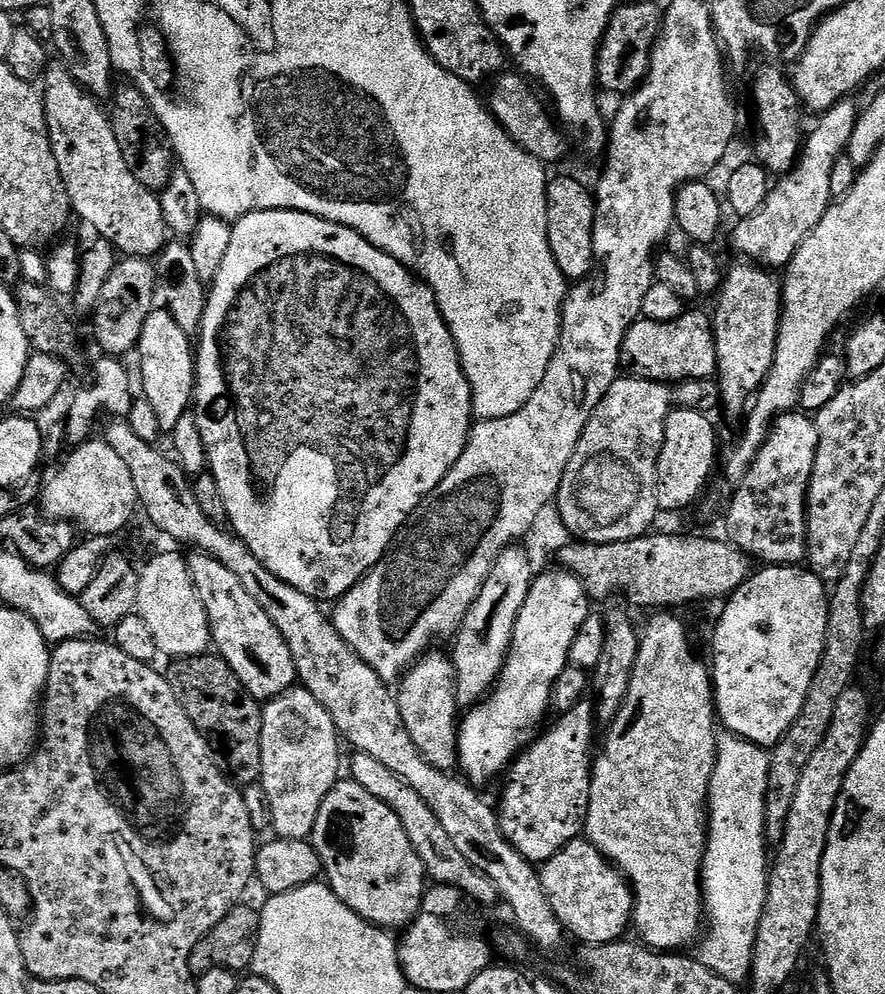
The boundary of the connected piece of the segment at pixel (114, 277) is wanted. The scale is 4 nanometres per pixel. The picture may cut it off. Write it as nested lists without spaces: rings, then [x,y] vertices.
[[[124,256],[117,259],[114,270],[110,270],[110,278],[106,278],[106,286],[102,286],[102,294],[96,303],[94,319],[96,319],[96,340],[100,343],[101,353],[109,357],[121,357],[137,347],[142,338],[144,316],[153,311],[152,299],[158,296],[158,268],[147,256]]]

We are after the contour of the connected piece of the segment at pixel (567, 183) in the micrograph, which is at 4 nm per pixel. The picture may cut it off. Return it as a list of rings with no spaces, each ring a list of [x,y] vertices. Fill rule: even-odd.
[[[560,176],[548,185],[548,241],[565,280],[584,279],[594,267],[596,202],[590,188],[572,176]]]

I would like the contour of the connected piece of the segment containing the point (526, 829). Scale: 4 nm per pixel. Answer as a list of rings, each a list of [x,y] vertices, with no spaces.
[[[581,702],[563,713],[559,719],[545,736],[537,735],[532,743],[517,755],[507,773],[509,784],[504,788],[504,797],[500,800],[500,806],[498,804],[499,822],[504,835],[525,859],[533,862],[549,860],[555,852],[577,839],[586,828],[594,763],[592,739],[596,736],[598,717],[591,703],[588,705],[588,702]]]

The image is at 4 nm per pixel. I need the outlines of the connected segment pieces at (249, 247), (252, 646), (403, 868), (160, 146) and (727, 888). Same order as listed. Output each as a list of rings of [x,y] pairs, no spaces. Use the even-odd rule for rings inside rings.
[[[269,208],[259,212],[248,212],[235,221],[231,227],[230,246],[226,251],[226,256],[222,259],[222,266],[218,270],[215,280],[210,284],[208,304],[204,307],[204,321],[200,324],[198,333],[198,347],[194,352],[196,361],[194,415],[204,439],[204,450],[208,454],[207,467],[210,472],[212,468],[212,476],[216,479],[216,488],[220,491],[221,498],[224,499],[224,508],[228,511],[229,518],[232,519],[231,527],[252,555],[258,557],[276,576],[282,577],[284,581],[302,592],[325,592],[328,596],[339,598],[345,592],[350,591],[382,559],[384,553],[392,547],[396,533],[407,524],[409,516],[440,485],[442,478],[448,473],[448,469],[454,467],[458,462],[462,450],[468,444],[468,433],[474,427],[472,387],[468,381],[468,375],[464,373],[464,368],[460,364],[460,352],[456,349],[456,340],[452,337],[452,331],[444,321],[444,315],[440,313],[440,307],[436,304],[436,296],[431,288],[423,280],[413,275],[404,265],[399,264],[390,254],[386,254],[381,248],[375,248],[365,236],[360,236],[354,229],[347,228],[344,224],[335,224],[333,220],[324,220],[323,217],[312,216],[309,212],[295,212],[290,208]]]
[[[201,550],[192,553],[193,556],[187,557],[188,569],[208,611],[212,639],[215,647],[220,647],[217,648],[219,655],[235,670],[248,693],[257,700],[267,702],[281,692],[287,692],[298,680],[296,663],[286,638],[272,620],[267,607],[263,603],[260,605],[248,593],[249,585],[223,559]]]
[[[353,778],[337,779],[326,794],[310,843],[320,855],[322,872],[338,898],[385,930],[407,929],[420,915],[426,869],[398,814]]]
[[[131,82],[117,87],[110,97],[110,119],[112,129],[118,138],[118,146],[122,146],[122,158],[126,158],[126,166],[142,182],[142,186],[153,190],[161,190],[167,186],[174,169],[174,153],[160,119],[154,114],[150,102],[142,94],[142,90]]]
[[[735,734],[719,737],[712,785],[708,791],[710,827],[702,877],[706,920],[712,925],[709,928],[707,925],[703,937],[702,959],[704,964],[729,978],[737,978],[743,972],[745,975],[751,969],[756,928],[768,897],[770,852],[768,856],[764,819],[769,763],[769,753],[761,745]]]

